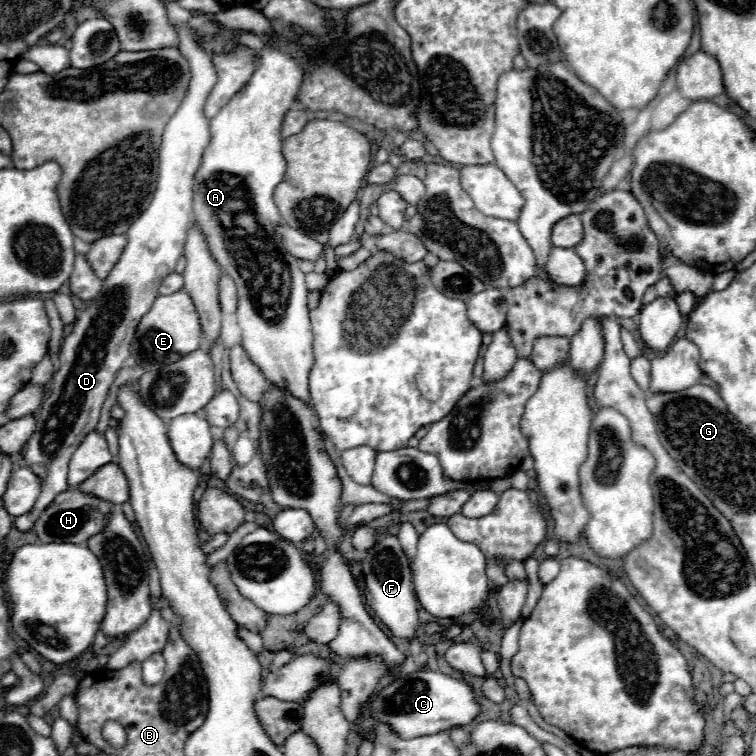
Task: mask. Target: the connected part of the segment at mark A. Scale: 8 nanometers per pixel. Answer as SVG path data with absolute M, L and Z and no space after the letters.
M264 48L262 50L262 56L260 56L260 64L258 68L254 70L250 82L210 120L210 144L202 156L202 164L194 176L194 226L198 226L208 242L208 248L210 248L210 254L212 258L218 262L218 266L236 282L236 288L238 288L238 310L236 310L236 318L238 318L238 326L242 330L242 346L244 350L248 352L248 356L252 356L252 360L256 360L256 366L264 372L264 376L268 380L272 380L274 384L284 384L284 388L292 388L292 392L296 392L296 396L304 396L304 400L310 400L310 394L308 394L308 372L312 368L312 330L310 330L310 320L308 320L308 304L306 304L306 298L308 298L308 288L304 284L304 272L300 270L300 260L296 256L292 256L286 246L282 244L282 238L278 236L276 228L282 224L282 218L280 218L280 212L274 204L274 188L284 180L284 174L286 174L286 160L284 160L284 154L282 154L282 136L280 136L280 126L282 126L282 120L284 120L284 114L290 110L292 102L296 100L296 94L298 94L298 88L302 84L302 78L304 78L304 70L300 68L300 64L276 50L276 48Z

